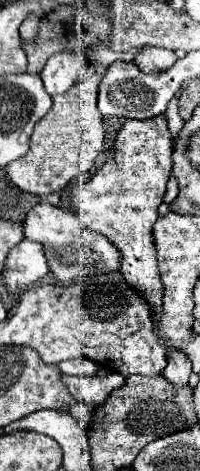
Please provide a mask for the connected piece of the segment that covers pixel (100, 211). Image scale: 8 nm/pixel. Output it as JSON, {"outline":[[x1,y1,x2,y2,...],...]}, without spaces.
{"outline":[[157,115,145,121,127,119,115,139,113,157,71,195,71,203,83,225,101,233,119,249,121,275,131,287,147,297,155,315,159,315,163,293,151,227,159,217,157,207,163,201,165,187,171,177,171,151,173,135,167,127,165,115]]}

